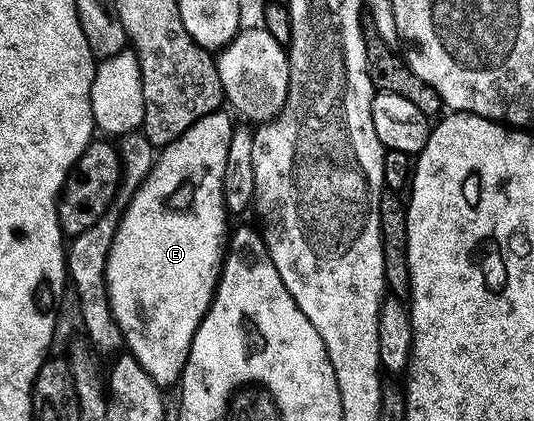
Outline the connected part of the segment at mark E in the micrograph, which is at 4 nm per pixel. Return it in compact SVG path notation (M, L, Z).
M219 110L213 115L203 116L201 120L187 129L182 136L179 136L173 144L160 152L159 158L153 164L153 171L147 177L144 185L138 189L137 195L133 198L130 207L126 209L122 217L117 236L111 245L109 260L107 261L105 284L109 290L109 304L113 310L115 321L121 330L124 346L127 348L127 351L129 347L128 354L137 360L139 366L162 389L168 389L168 387L176 388L180 384L181 376L185 373L185 366L191 353L191 345L195 341L197 330L200 329L202 321L205 320L207 313L211 309L213 298L217 296L217 283L221 280L221 269L225 266L227 236L231 231L231 226L229 227L231 215L225 208L224 178L227 176L229 143L232 141L235 132L235 126L233 126L234 116L225 114L224 110Z

